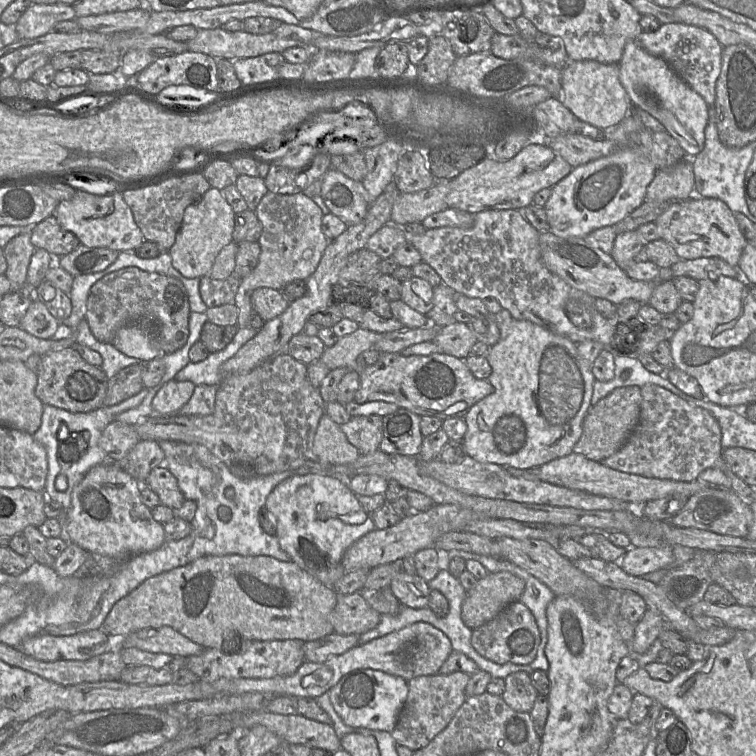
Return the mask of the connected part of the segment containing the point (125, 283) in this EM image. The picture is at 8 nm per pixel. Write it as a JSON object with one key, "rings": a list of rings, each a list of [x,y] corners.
{"rings":[[[129,266],[106,274],[92,285],[85,320],[94,337],[103,343],[112,343],[117,331],[127,325],[150,329],[156,332],[161,353],[170,354],[188,340],[190,312],[188,293],[179,279]]]}

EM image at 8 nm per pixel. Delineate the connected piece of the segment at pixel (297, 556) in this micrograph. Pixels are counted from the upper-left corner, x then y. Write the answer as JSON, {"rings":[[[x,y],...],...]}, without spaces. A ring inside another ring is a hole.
{"rings":[[[312,472],[293,475],[278,484],[268,495],[265,508],[276,523],[276,537],[281,549],[290,556],[292,562],[328,588],[333,588],[346,573],[342,565],[345,551],[359,538],[376,528],[372,515],[361,506],[348,482]]]}

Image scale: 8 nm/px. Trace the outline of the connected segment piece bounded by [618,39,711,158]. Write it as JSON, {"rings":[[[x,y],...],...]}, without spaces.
{"rings":[[[635,39],[626,42],[618,65],[620,82],[629,95],[632,106],[657,119],[678,141],[687,157],[694,158],[699,154],[704,148],[704,131],[710,119],[711,107],[705,100],[665,60],[648,53]]]}

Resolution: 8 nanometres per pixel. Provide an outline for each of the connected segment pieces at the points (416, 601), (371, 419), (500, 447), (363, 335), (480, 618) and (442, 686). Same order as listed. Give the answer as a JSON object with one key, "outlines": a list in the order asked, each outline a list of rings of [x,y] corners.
{"outlines":[[[[401,570],[394,576],[389,588],[403,606],[419,609],[429,605],[431,590],[428,582],[417,574],[410,575]]],[[[353,416],[347,423],[340,426],[348,441],[357,448],[361,455],[372,454],[379,449],[383,439],[383,419],[381,416]]],[[[501,311],[499,341],[486,356],[492,367],[487,379],[494,392],[475,403],[464,420],[467,432],[462,440],[467,455],[478,462],[494,463],[517,469],[528,469],[562,458],[573,452],[582,435],[583,421],[590,410],[596,378],[592,365],[577,353],[576,344],[527,320],[514,319],[509,311]]],[[[359,326],[353,333],[338,337],[333,346],[326,347],[320,361],[330,370],[340,367],[355,370],[358,356],[362,352],[372,349],[381,336],[380,333]]],[[[510,572],[488,573],[466,593],[461,610],[461,618],[464,624],[472,630],[481,627],[494,619],[509,604],[519,601],[524,590],[525,581]]],[[[464,672],[418,676],[408,681],[408,696],[391,735],[398,745],[413,751],[427,746],[443,731],[466,699],[466,685],[471,675]]]]}

